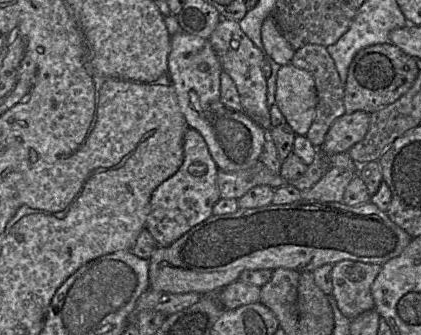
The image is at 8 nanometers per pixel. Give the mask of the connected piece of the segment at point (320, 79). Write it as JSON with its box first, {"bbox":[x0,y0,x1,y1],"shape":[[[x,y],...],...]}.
{"bbox":[291,44,346,149],"shape":[[[307,44],[299,48],[295,51],[293,58],[291,59],[291,64],[297,68],[309,71],[315,80],[317,90],[316,114],[306,137],[319,149],[324,143],[325,136],[330,126],[338,117],[346,113],[344,106],[344,86],[341,83],[334,60],[325,46]]]}

